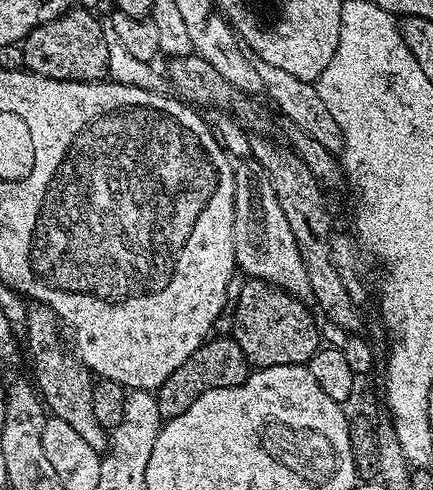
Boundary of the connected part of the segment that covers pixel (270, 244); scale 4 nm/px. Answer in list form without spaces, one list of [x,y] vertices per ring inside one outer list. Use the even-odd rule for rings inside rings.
[[[238,163],[233,173],[233,241],[237,268],[245,271],[246,277],[266,280],[292,296],[308,297],[307,270],[303,266],[303,258],[299,258],[299,246],[295,246],[295,236],[291,234],[291,226],[287,226],[283,206],[279,206],[279,198],[275,198],[269,173],[260,163],[249,163]]]

